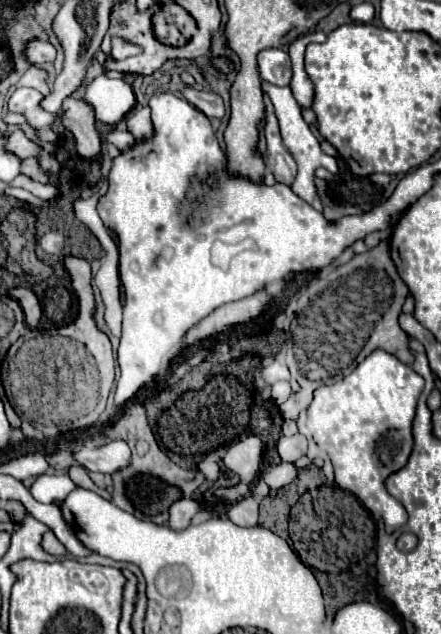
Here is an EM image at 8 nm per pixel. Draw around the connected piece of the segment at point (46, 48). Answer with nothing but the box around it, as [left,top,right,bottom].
[27,41,55,65]

